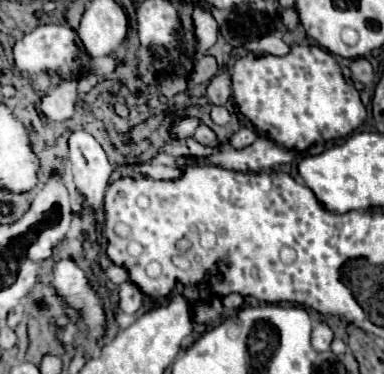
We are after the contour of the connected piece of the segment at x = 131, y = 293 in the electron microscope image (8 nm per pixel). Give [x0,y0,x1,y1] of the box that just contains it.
[119,281,145,313]

